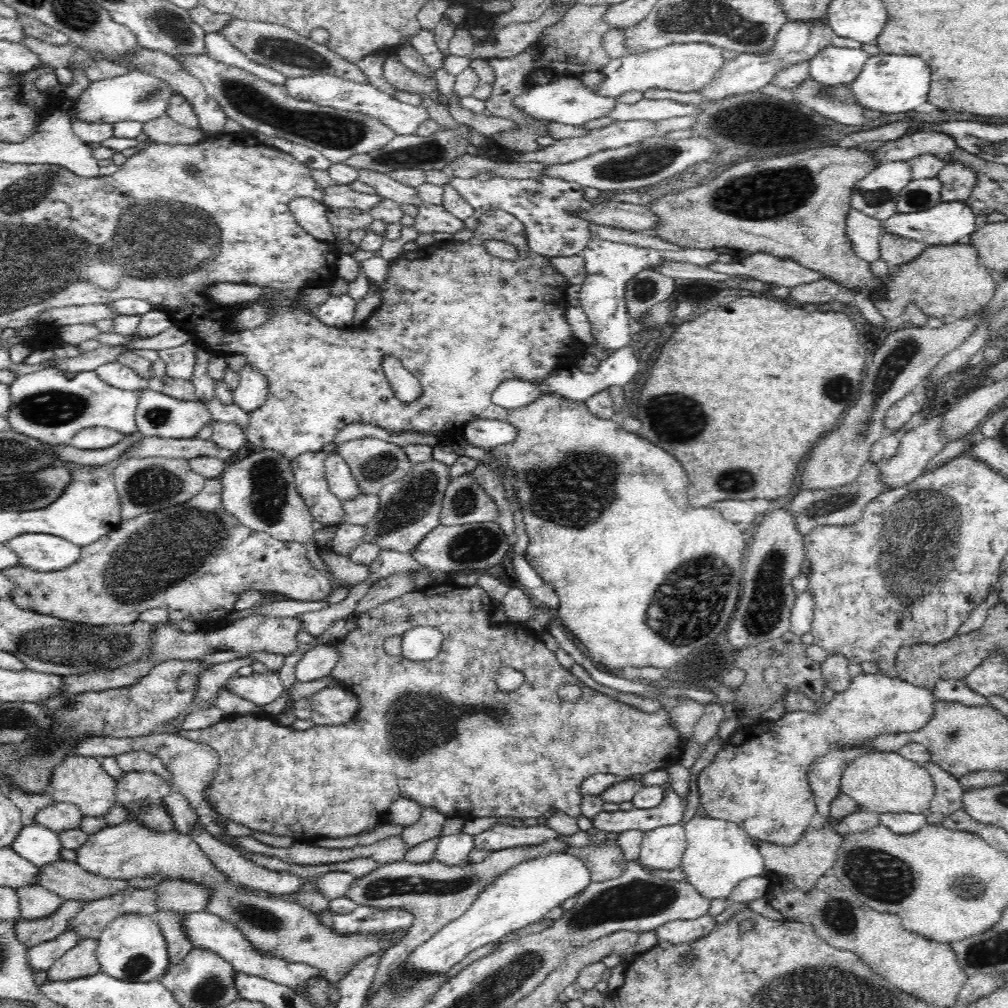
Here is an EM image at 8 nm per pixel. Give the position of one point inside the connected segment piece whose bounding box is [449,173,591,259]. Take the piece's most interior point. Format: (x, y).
(549, 207)

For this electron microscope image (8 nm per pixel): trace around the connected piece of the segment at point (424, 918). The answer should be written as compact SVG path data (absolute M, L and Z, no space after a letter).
M552 839L536 846L521 846L491 851L481 862L470 862L469 865L448 866L434 860L414 864L402 860L396 863L381 864L376 868L377 870L370 872L367 876L358 877L344 897L351 898L362 906L381 909L403 908L410 911L414 916L414 920L408 928L408 934L398 944L386 949L380 955L378 970L368 989L366 1000L372 998L388 982L390 974L396 972L398 966L405 964L406 959L418 946L428 942L446 924L460 918L472 906L480 893L494 883L494 880L502 877L508 870L511 870L510 868L514 868L514 866L518 866L526 860L544 858L544 856L554 854L554 852L566 853L568 847L568 843Z

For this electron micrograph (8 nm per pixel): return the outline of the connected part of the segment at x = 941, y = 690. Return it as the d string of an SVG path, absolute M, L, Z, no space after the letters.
M965 679L939 680L932 691L934 698L941 701L958 702L968 706L990 705L987 697L981 696L970 689Z

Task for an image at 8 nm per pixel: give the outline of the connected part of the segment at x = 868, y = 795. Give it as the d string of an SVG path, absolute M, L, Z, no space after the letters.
M880 751L876 754L862 754L844 768L841 780L842 793L878 816L886 812L926 814L935 795L934 780L924 766L902 757L899 753Z

